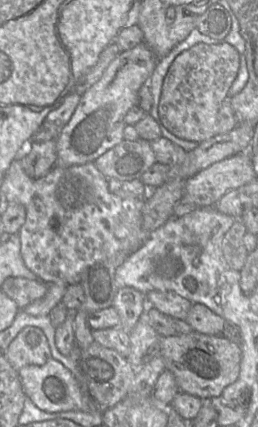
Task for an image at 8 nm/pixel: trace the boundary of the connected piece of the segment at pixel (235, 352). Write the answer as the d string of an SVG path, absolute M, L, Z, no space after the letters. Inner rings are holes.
M196 331L177 336L160 337L160 355L164 359L166 370L173 373L180 392L210 400L221 396L223 390L234 383L240 372L241 348L221 335L206 335Z

